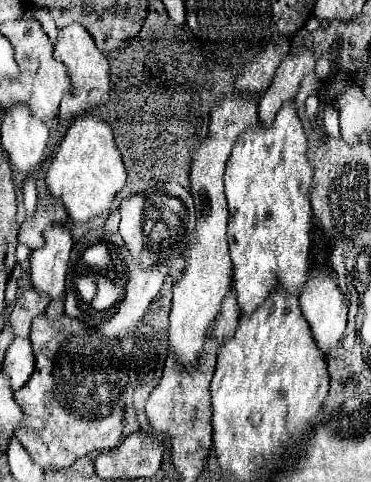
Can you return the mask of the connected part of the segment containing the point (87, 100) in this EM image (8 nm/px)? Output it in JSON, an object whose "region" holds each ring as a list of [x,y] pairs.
{"region":[[[71,23],[63,29],[59,29],[57,41],[55,41],[55,59],[65,63],[71,75],[71,93],[63,101],[63,115],[75,117],[79,113],[97,109],[99,105],[109,101],[109,85],[111,85],[111,73],[109,73],[109,61],[107,57],[97,49],[95,41],[87,33],[87,29],[79,23]]]}

